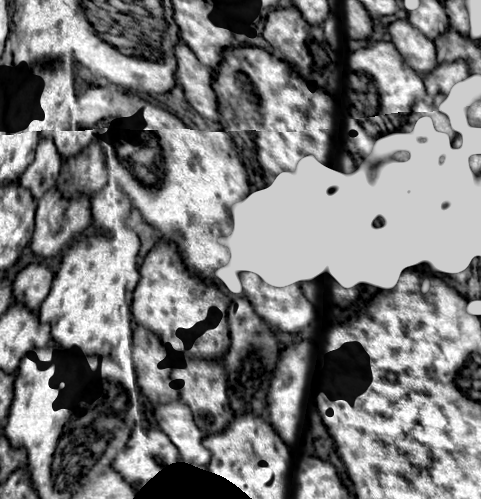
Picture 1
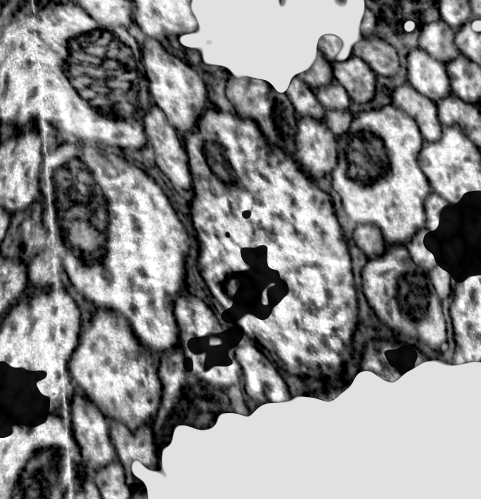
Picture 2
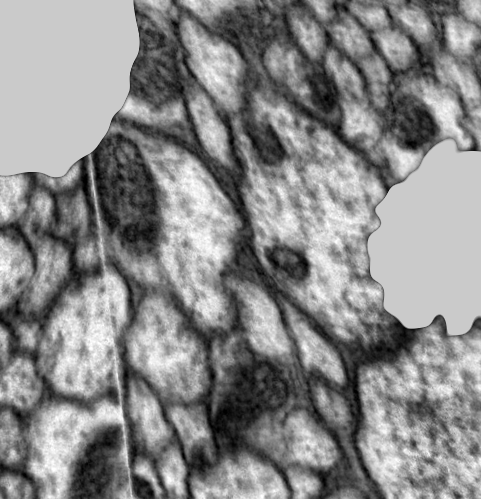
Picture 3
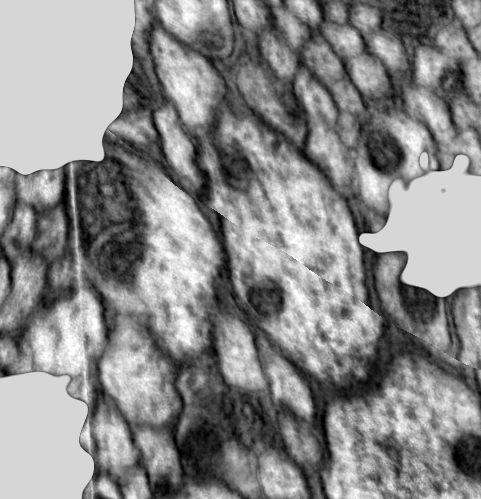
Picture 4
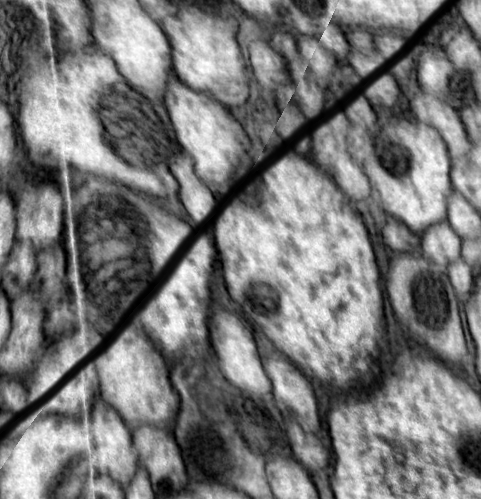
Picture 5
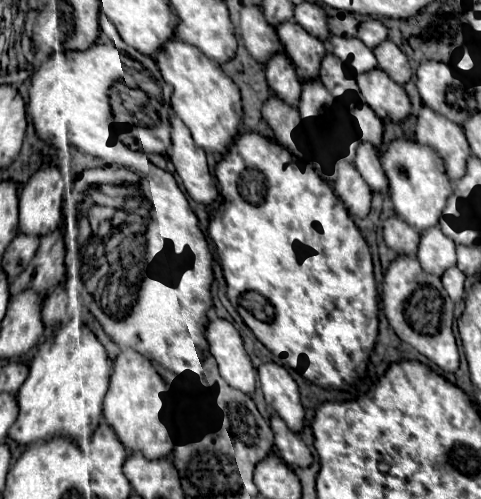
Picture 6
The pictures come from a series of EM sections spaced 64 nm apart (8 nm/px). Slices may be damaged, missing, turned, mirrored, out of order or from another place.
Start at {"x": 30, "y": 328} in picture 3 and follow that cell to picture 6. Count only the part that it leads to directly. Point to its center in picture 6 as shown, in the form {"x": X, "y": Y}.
{"x": 12, "y": 376}

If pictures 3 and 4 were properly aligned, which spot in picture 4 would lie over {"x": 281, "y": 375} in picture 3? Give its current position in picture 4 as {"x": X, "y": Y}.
{"x": 250, "y": 400}

